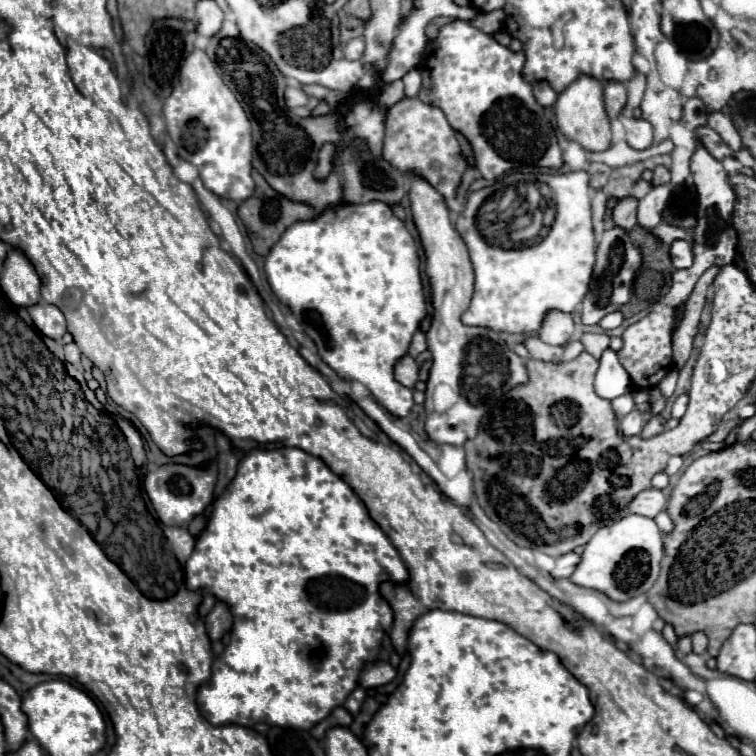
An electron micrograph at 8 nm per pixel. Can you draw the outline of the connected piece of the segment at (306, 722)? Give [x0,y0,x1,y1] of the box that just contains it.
[186,448,408,730]

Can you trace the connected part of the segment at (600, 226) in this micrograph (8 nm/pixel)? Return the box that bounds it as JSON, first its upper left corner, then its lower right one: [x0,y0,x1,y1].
[592,190,608,238]

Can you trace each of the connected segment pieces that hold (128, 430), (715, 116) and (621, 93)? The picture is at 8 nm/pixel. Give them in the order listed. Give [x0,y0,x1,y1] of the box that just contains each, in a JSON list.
[[114,416,146,460],[708,112,742,152],[604,82,626,118]]

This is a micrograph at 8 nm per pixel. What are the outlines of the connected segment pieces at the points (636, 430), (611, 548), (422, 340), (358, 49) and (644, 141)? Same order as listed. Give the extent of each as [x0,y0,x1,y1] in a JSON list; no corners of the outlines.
[[620,410,644,436],[570,514,664,602],[408,332,426,358],[342,38,364,60],[622,116,652,150]]

